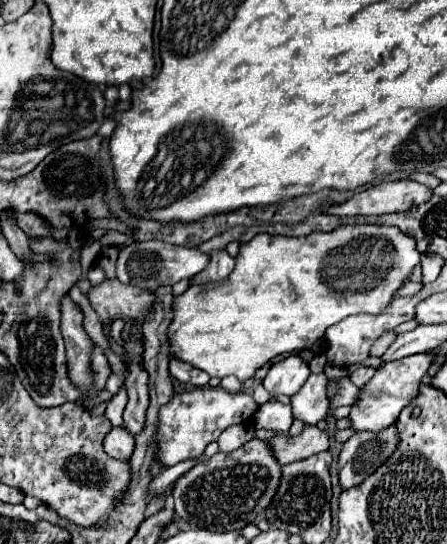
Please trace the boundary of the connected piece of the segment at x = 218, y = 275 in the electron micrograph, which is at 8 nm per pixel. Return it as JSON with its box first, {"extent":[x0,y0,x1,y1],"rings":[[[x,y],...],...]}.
{"extent":[190,249,235,285],"rings":[[[225,249],[212,251],[209,257],[211,265],[209,265],[203,273],[199,273],[197,277],[193,277],[190,280],[190,285],[203,285],[207,281],[227,279],[235,267],[235,259],[231,257]]]}

